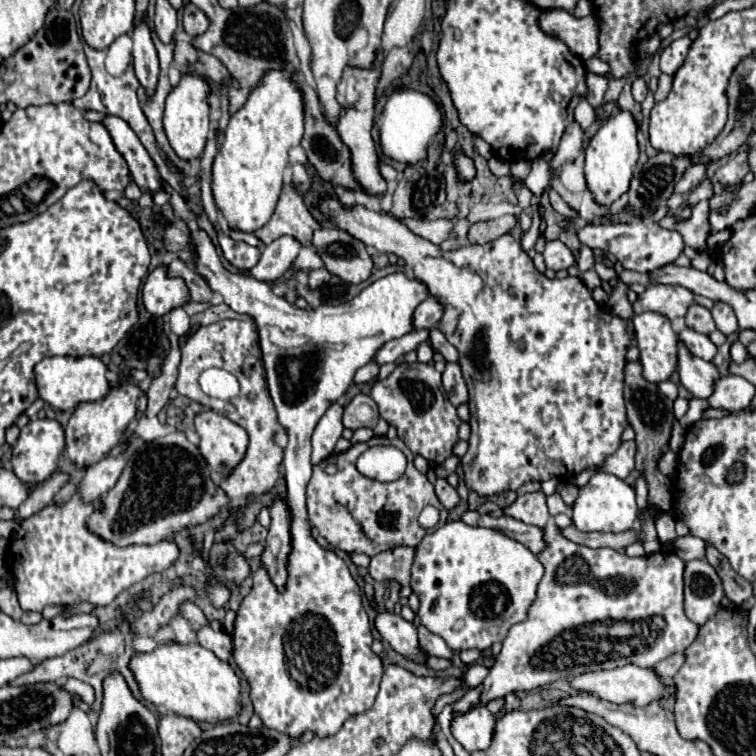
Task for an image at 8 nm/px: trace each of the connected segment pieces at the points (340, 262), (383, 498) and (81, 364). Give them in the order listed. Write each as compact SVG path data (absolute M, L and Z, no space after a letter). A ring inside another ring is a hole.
M336 226L320 228L314 232L312 244L330 274L340 276L346 282L360 284L370 276L372 258L366 246L352 238L346 230Z
M374 436L368 442L360 442L350 446L342 454L332 454L326 460L322 460L318 466L314 466L314 474L308 482L306 492L306 508L308 508L308 520L320 536L324 536L334 548L340 548L344 552L358 552L366 556L374 556L378 552L396 548L396 546L412 546L416 548L420 540L432 532L424 530L418 524L418 514L424 506L434 506L440 510L440 520L436 528L446 524L448 510L438 502L434 494L434 486L428 482L428 478L414 468L414 454L404 446L400 438L386 438L386 436ZM378 444L390 444L404 452L408 458L408 468L400 480L394 482L376 482L372 478L362 476L356 470L356 458L370 446Z
M50 356L38 362L34 368L40 398L58 410L72 410L82 402L102 400L110 390L106 380L106 370L108 370L106 364L96 356L82 356L82 358Z

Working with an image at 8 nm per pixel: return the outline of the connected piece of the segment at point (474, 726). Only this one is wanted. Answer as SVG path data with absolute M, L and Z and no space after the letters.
M476 706L468 712L454 712L450 732L468 752L486 750L494 734L494 716L486 706Z

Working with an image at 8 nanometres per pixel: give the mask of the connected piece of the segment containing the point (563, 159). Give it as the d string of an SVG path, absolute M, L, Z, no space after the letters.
M572 122L572 126L564 130L564 138L560 140L560 146L552 158L550 172L554 174L562 164L574 162L584 152L584 140L586 140L586 130L582 130L578 122Z

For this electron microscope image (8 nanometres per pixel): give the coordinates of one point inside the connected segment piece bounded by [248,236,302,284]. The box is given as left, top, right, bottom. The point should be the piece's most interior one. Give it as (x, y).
(277, 257)

